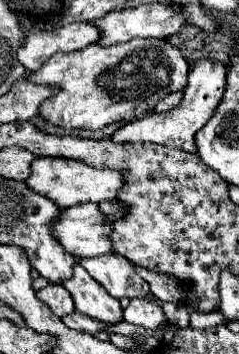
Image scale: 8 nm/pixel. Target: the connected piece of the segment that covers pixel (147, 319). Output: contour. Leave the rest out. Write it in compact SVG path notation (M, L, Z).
M133 299L123 311L123 315L127 323L147 327L147 329L157 329L167 323L163 309L157 303L151 303L149 299Z

